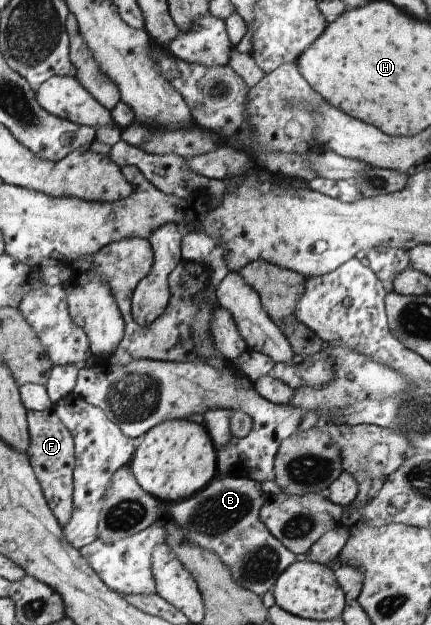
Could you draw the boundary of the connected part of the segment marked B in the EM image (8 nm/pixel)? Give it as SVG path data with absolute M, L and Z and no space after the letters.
M219 476L190 498L168 503L169 515L186 533L186 539L213 552L230 569L239 585L258 596L267 593L282 573L300 559L260 518L263 503L272 497L263 489L263 484L246 476Z

